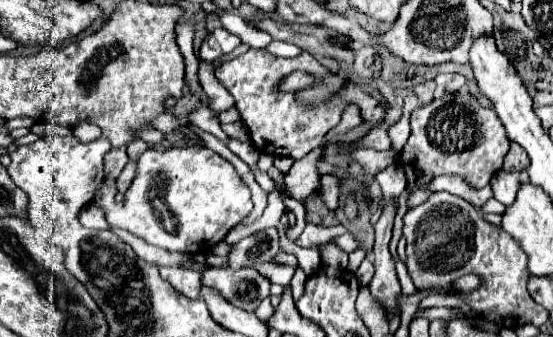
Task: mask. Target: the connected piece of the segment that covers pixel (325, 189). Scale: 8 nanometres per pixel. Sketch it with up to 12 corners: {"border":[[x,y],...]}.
{"border":[[321,177],[317,195],[329,209],[341,207],[339,179]]}

